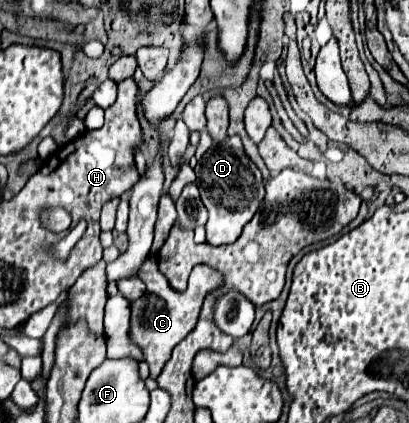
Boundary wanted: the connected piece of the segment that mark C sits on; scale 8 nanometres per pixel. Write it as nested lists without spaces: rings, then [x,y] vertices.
[[[149,257],[141,265],[137,277],[143,279],[143,283],[147,285],[147,291],[145,291],[143,297],[139,297],[137,301],[133,301],[131,339],[141,347],[143,355],[145,355],[145,361],[149,363],[149,369],[151,369],[151,379],[157,379],[159,373],[163,371],[165,363],[169,361],[173,347],[181,339],[185,339],[189,335],[189,331],[193,331],[193,327],[197,325],[197,319],[199,319],[199,313],[201,313],[205,297],[211,291],[215,291],[215,289],[219,289],[223,285],[223,275],[219,271],[211,269],[211,267],[197,265],[191,271],[187,289],[185,291],[175,291],[167,283],[165,275],[161,275],[157,271],[157,261],[153,257]]]

